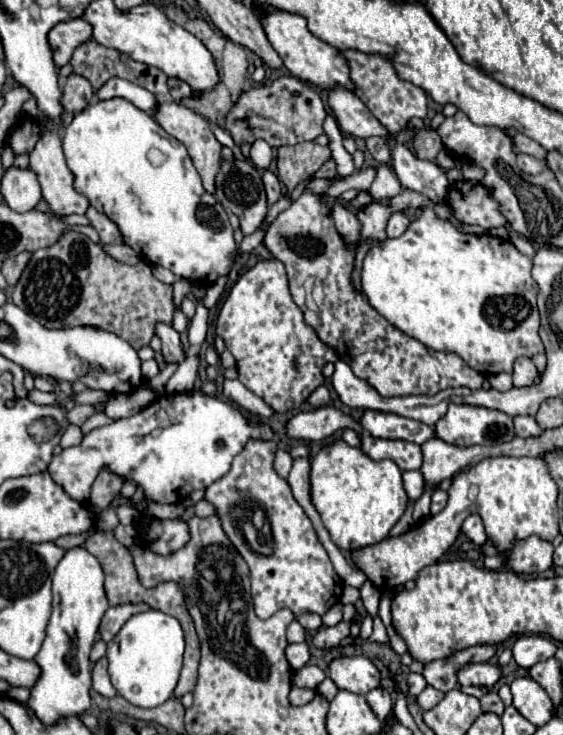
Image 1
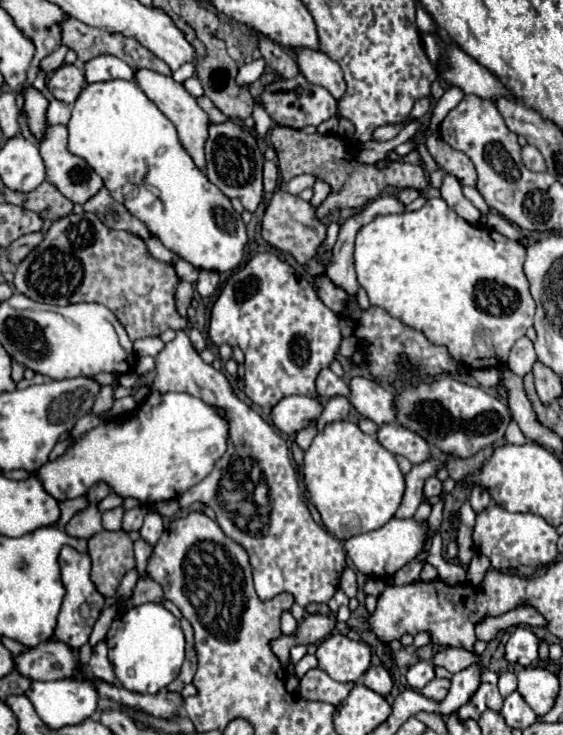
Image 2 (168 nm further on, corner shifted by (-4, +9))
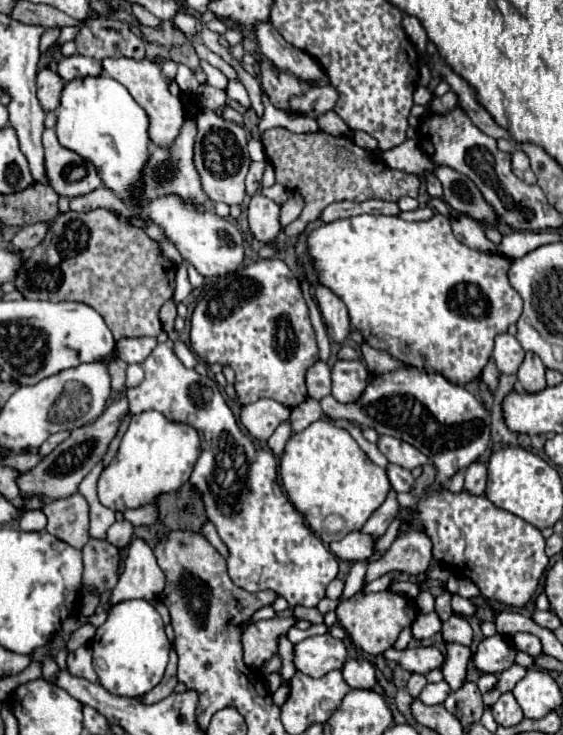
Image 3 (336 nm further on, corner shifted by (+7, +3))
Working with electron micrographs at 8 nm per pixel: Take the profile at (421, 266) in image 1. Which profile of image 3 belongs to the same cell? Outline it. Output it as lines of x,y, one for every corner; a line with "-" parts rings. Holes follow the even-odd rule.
435,213
431,219
427,221
403,221
399,217
387,217
387,215
357,215
357,217
347,217
347,219
337,219
333,223
325,223
319,229
311,231
309,235
309,255
315,261
315,271
319,275
319,281
329,287
331,291
335,291
343,303
349,309
349,317
351,317
351,327
355,327
357,331
363,333
365,341
397,359
401,359
403,363
411,365
411,367
431,367
435,371
441,371
451,383
457,385
467,385
475,379
481,377
483,367
487,365
487,361
493,355
493,345
495,345
495,337
501,333
507,333
507,327
511,323
517,323
517,319
521,317
521,309
523,309
523,301
519,297
519,293
509,285
507,273
511,269
511,259
507,259
505,255
499,253
481,253
477,249
469,249
465,243
457,241
457,237
451,231
451,223
445,215

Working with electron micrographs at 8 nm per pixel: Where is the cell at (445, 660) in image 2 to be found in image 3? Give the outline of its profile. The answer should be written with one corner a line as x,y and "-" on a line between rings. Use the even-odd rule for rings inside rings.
391,647
383,653
383,657
399,661
403,669
419,675
427,675
433,669
441,669
445,661
437,647
417,647
417,649
403,649
403,651
397,651

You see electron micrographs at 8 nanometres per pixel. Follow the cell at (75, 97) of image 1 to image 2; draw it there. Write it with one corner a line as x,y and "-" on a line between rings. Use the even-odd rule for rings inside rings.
66,63
62,67
58,67
50,75
50,79
46,83
48,91
58,101
64,101
68,105
72,105
76,101
76,97
80,95
80,91
82,91
84,85
86,85
84,71
80,67
76,67
76,65
66,65

